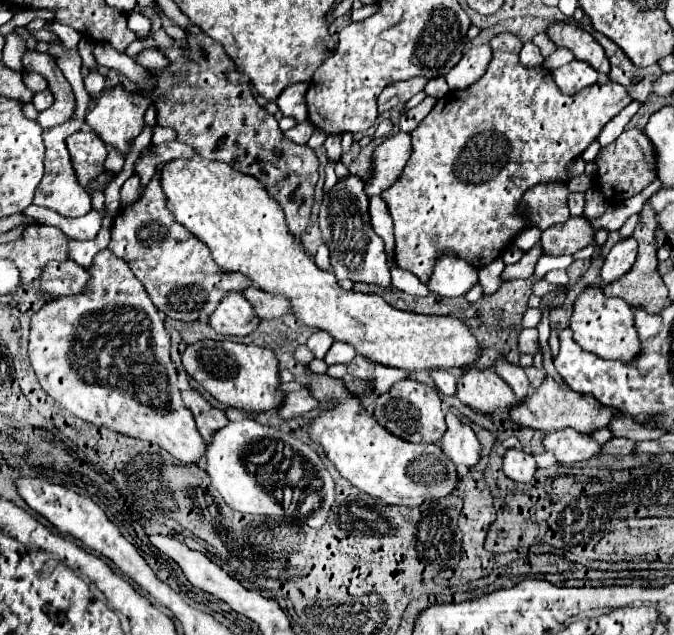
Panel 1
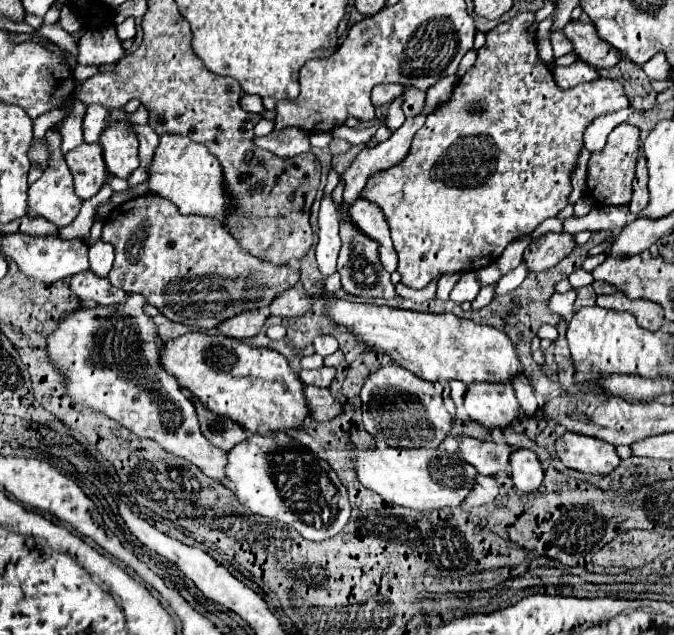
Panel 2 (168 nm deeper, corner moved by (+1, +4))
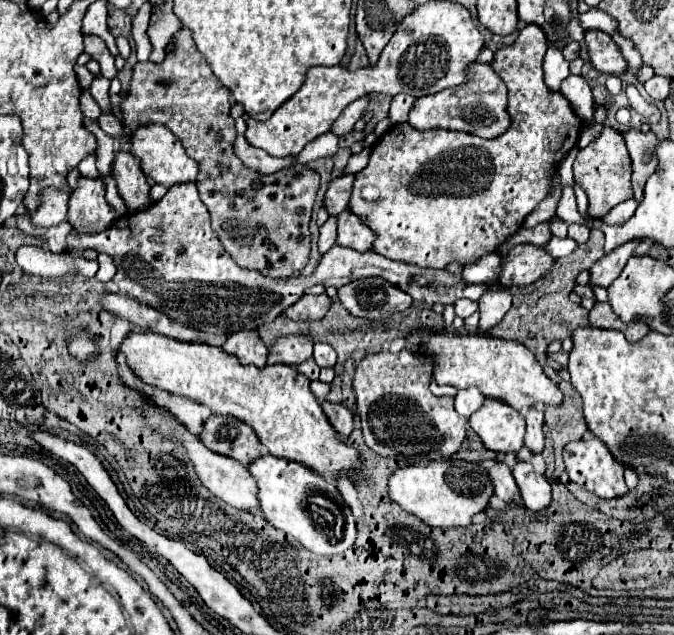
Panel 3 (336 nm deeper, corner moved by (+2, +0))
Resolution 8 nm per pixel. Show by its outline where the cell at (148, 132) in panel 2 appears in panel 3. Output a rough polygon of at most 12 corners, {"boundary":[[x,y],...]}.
{"boundary":[[100,115],[98,123],[106,135],[130,139],[114,115]]}

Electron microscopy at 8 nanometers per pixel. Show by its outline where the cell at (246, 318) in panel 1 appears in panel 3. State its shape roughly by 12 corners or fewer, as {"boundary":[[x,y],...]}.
{"boundary":[[258,331],[228,335],[222,349],[242,365],[266,365]]}

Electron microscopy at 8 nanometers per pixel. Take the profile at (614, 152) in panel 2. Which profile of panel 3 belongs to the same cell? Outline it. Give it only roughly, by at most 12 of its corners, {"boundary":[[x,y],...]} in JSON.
{"boundary":[[604,127],[580,149],[574,179],[588,213],[604,217],[632,199],[622,133]]}

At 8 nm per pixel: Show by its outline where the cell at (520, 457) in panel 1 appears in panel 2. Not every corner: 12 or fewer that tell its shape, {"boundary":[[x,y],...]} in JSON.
{"boundary":[[531,449],[511,453],[511,479],[523,493],[543,481],[543,467]]}

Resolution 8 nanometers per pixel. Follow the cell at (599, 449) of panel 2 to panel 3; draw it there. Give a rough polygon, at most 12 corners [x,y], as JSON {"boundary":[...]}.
{"boundary":[[600,439],[570,441],[570,479],[598,497],[624,495],[624,467]]}

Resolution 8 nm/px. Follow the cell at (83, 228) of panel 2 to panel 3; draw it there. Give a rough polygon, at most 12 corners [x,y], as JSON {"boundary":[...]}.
{"boundary":[[83,119],[97,140],[96,166],[102,177],[110,174],[114,139],[96,120]]}

